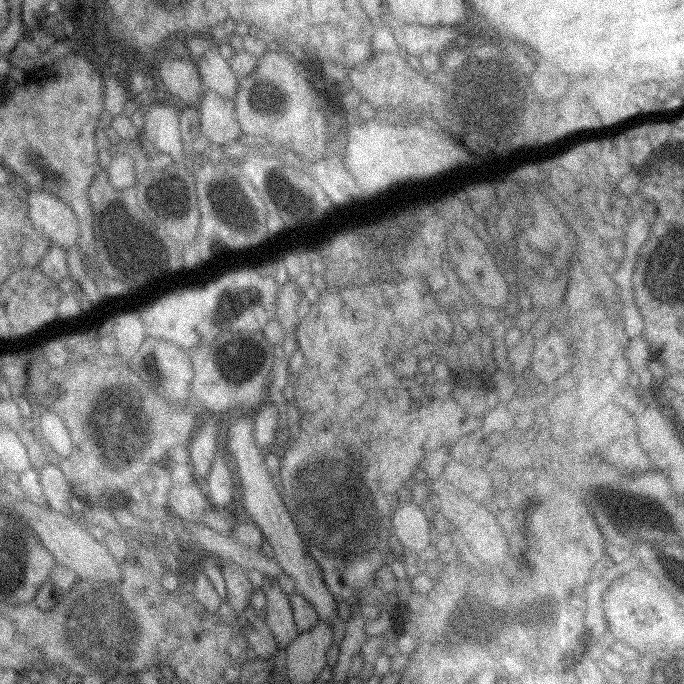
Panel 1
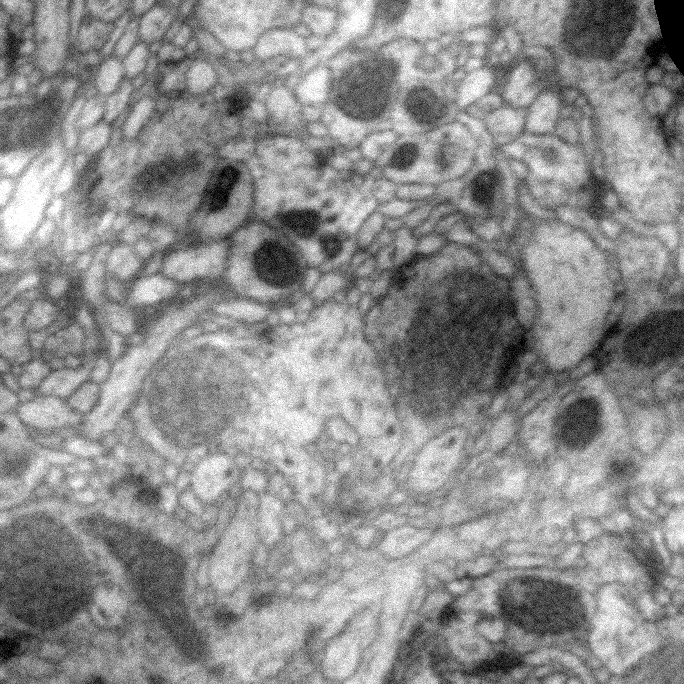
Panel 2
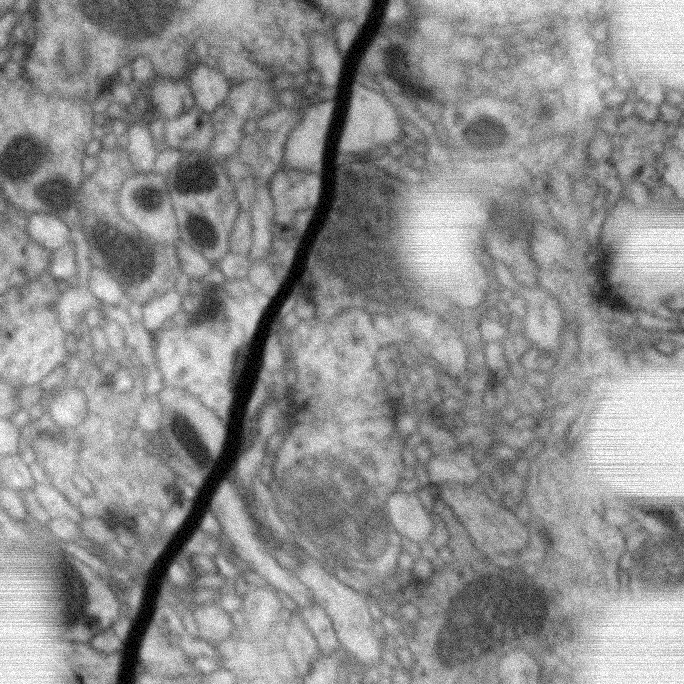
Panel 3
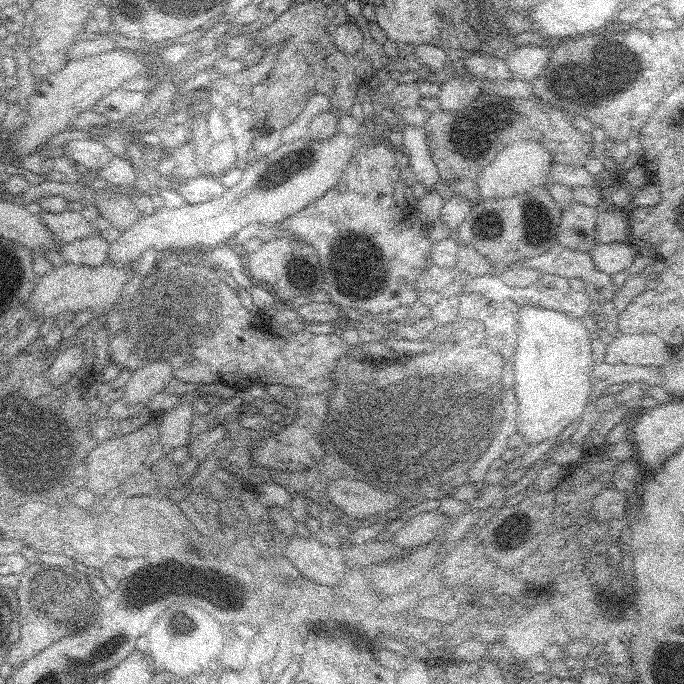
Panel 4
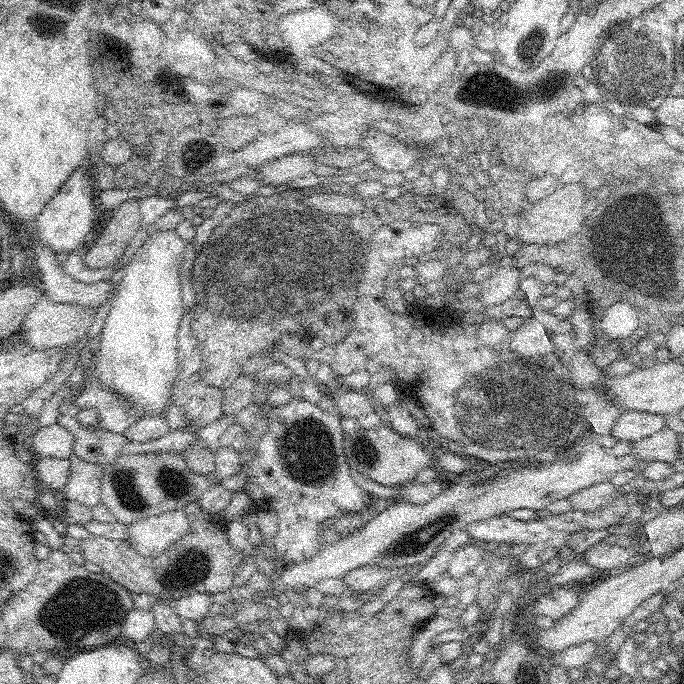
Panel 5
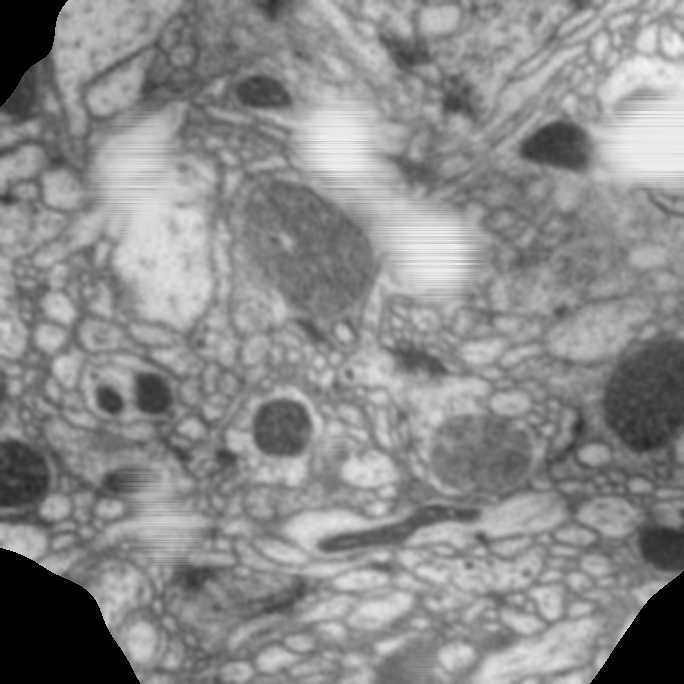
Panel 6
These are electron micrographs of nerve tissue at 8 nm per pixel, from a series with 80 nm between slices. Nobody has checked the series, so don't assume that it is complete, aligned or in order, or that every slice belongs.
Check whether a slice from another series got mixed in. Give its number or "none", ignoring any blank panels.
none

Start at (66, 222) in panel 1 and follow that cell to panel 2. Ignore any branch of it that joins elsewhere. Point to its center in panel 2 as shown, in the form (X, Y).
(353, 15)

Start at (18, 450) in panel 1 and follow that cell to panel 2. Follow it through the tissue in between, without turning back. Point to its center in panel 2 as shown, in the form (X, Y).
(108, 78)

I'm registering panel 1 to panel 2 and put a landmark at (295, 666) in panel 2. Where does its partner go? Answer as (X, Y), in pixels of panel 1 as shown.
(605, 507)

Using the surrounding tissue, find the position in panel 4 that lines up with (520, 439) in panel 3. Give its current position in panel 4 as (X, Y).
(192, 498)

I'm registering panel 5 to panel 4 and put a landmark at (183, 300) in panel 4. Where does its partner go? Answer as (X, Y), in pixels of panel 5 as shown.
(513, 420)

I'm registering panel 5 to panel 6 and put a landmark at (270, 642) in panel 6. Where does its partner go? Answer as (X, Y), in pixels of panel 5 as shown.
(429, 662)

